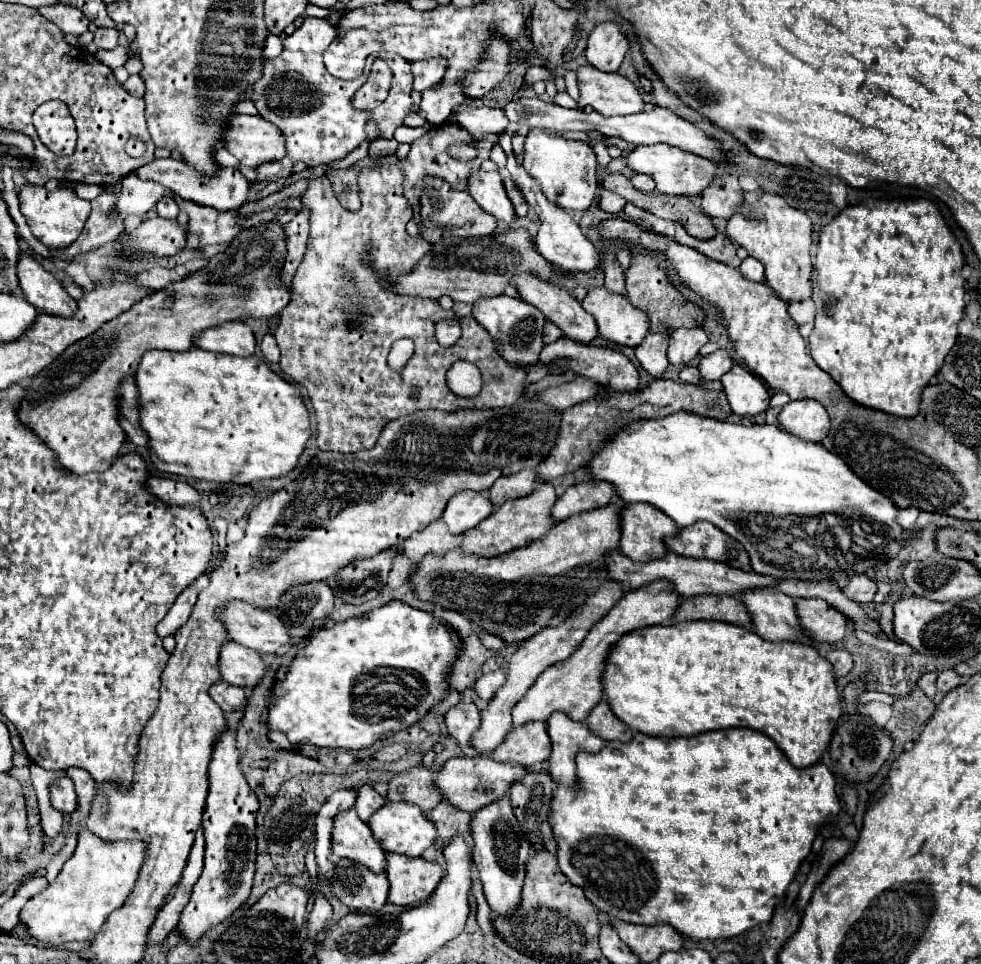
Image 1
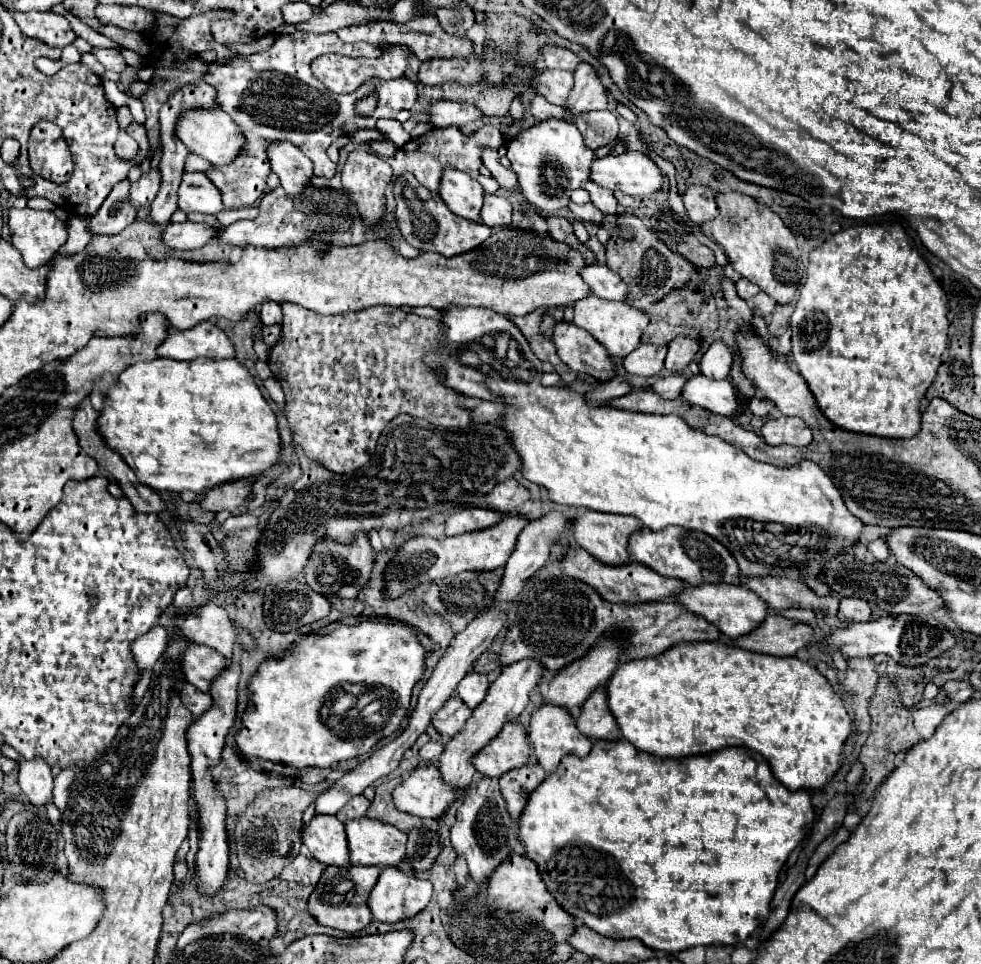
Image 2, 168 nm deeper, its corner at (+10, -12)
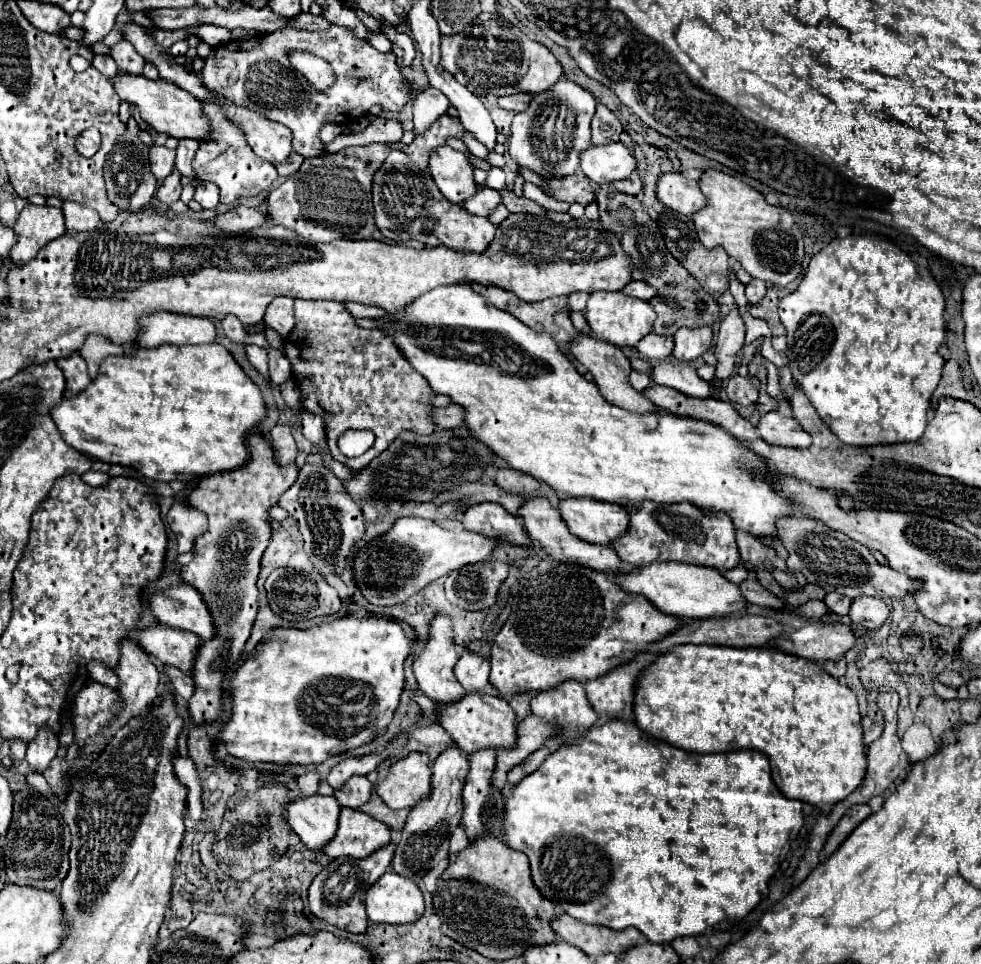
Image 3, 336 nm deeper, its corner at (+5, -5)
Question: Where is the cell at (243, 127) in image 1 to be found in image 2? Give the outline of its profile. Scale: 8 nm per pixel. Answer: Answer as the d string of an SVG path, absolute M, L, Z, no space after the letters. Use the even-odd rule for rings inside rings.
M211 108L185 110L175 124L175 136L187 146L189 152L203 156L213 166L231 164L235 160L235 154L239 154L239 150L243 148L243 136L239 134L239 128L231 122L231 118L223 110Z

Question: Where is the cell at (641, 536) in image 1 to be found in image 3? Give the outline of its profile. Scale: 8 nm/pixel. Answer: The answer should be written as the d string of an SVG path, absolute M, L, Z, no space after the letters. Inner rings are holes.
M588 497L562 499L560 515L576 537L606 547L612 545L616 537L624 535L630 523L628 509L624 509L622 505Z

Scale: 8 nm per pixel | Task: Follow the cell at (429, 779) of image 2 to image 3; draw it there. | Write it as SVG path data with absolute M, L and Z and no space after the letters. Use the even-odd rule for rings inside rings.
M410 753L402 759L398 759L390 767L390 773L384 777L384 781L376 785L376 793L384 799L384 803L390 809L412 809L416 803L426 799L432 793L432 769L430 769L428 755L426 753Z

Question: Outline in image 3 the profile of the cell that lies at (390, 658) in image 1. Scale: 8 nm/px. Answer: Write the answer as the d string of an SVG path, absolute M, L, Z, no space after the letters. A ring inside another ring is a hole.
M374 615L362 619L340 617L306 631L273 628L232 677L232 719L224 725L218 741L222 741L226 751L234 757L278 765L322 763L328 757L336 757L364 743L370 743L390 725L406 685L406 655L400 657L400 651L394 647L412 645L414 641L404 635L398 621L384 617L378 619Z

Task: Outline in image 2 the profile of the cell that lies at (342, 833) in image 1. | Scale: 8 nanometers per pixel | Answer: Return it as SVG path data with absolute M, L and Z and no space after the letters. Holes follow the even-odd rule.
M317 814L301 828L301 842L309 848L311 856L325 866L349 866L345 838L343 822L329 814Z

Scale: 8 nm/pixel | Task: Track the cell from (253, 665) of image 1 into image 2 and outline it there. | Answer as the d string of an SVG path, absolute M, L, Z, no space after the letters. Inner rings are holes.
M189 644L181 656L185 680L203 692L209 690L211 678L215 678L215 674L219 674L219 670L227 666L227 662L227 658L215 654L215 650L211 650L209 646L199 644Z

